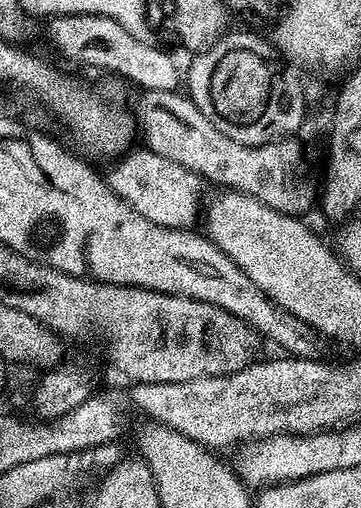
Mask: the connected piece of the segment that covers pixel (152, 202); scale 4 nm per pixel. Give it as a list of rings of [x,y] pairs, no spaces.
[[[147,148],[129,149],[115,163],[112,175],[107,175],[106,181],[116,195],[134,212],[142,212],[146,220],[171,230],[183,230],[195,227],[196,217],[201,217],[204,198],[205,179],[195,174],[190,168],[176,164],[174,160],[166,160],[166,156],[158,156],[158,152]]]

